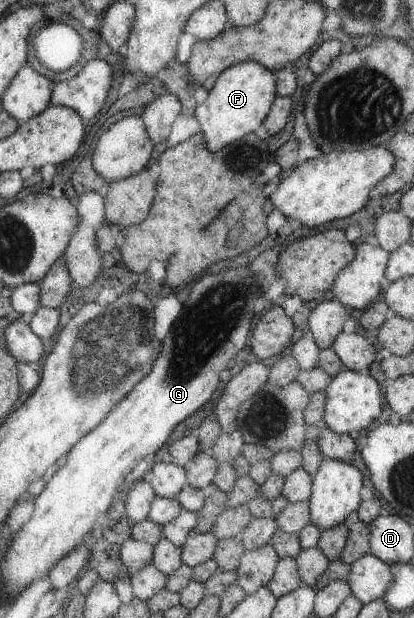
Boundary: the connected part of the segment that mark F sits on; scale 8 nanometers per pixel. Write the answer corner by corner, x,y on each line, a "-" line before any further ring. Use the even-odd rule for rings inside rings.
243,60
224,69
217,76
205,99
195,106
192,113
199,124
205,149
211,153
219,151
224,145
255,131
269,113
275,96
273,72
259,63

